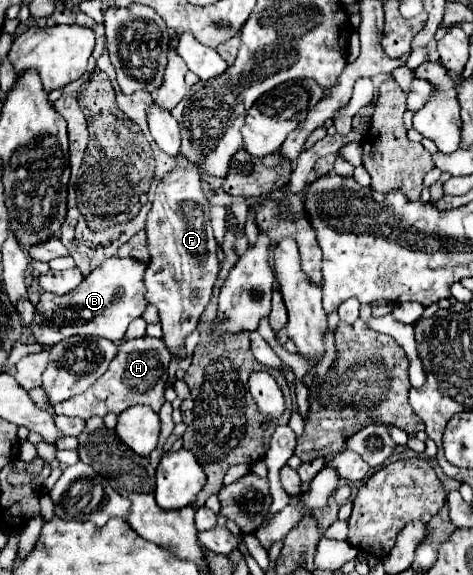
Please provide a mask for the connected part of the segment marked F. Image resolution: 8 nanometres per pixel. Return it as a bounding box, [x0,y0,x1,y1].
[144,153,220,353]

